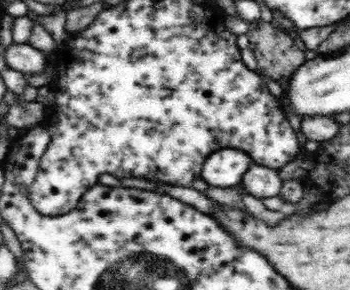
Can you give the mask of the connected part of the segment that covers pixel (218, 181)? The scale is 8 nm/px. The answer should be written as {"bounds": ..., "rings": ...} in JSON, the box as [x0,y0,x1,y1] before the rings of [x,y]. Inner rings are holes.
{"bounds":[200,148,253,187],"rings":[[[221,148],[205,159],[200,177],[213,187],[235,187],[251,164],[253,162],[244,151]]]}

